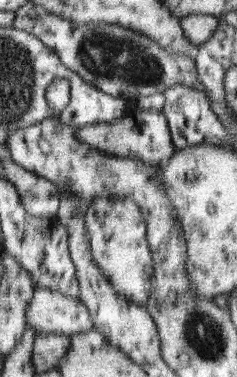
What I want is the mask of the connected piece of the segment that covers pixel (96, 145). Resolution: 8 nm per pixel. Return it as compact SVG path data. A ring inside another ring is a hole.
M131 108L129 114L112 122L88 124L85 126L72 126L75 137L80 143L85 143L106 156L114 158L132 158L144 161L150 166L165 165L177 151L173 141L167 119L162 111L142 110Z

